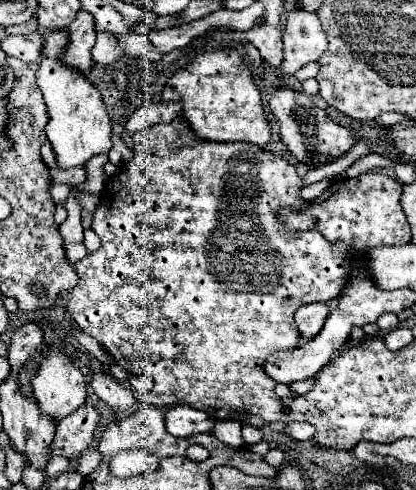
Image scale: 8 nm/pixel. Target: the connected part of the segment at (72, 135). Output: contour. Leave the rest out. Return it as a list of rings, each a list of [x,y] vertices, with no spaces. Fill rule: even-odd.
[[[59,29],[57,33],[43,33],[43,57],[37,71],[37,85],[43,91],[49,123],[45,127],[47,139],[57,155],[57,163],[61,169],[69,169],[75,165],[85,165],[93,155],[105,153],[111,149],[111,119],[101,101],[101,93],[93,87],[93,83],[77,69],[71,69],[61,61],[65,47],[69,45],[67,29]]]

